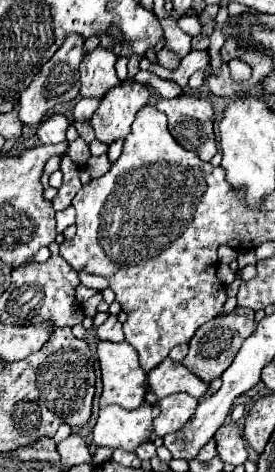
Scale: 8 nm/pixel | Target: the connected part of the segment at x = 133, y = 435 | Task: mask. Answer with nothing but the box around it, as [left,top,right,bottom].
[93,404,159,452]

